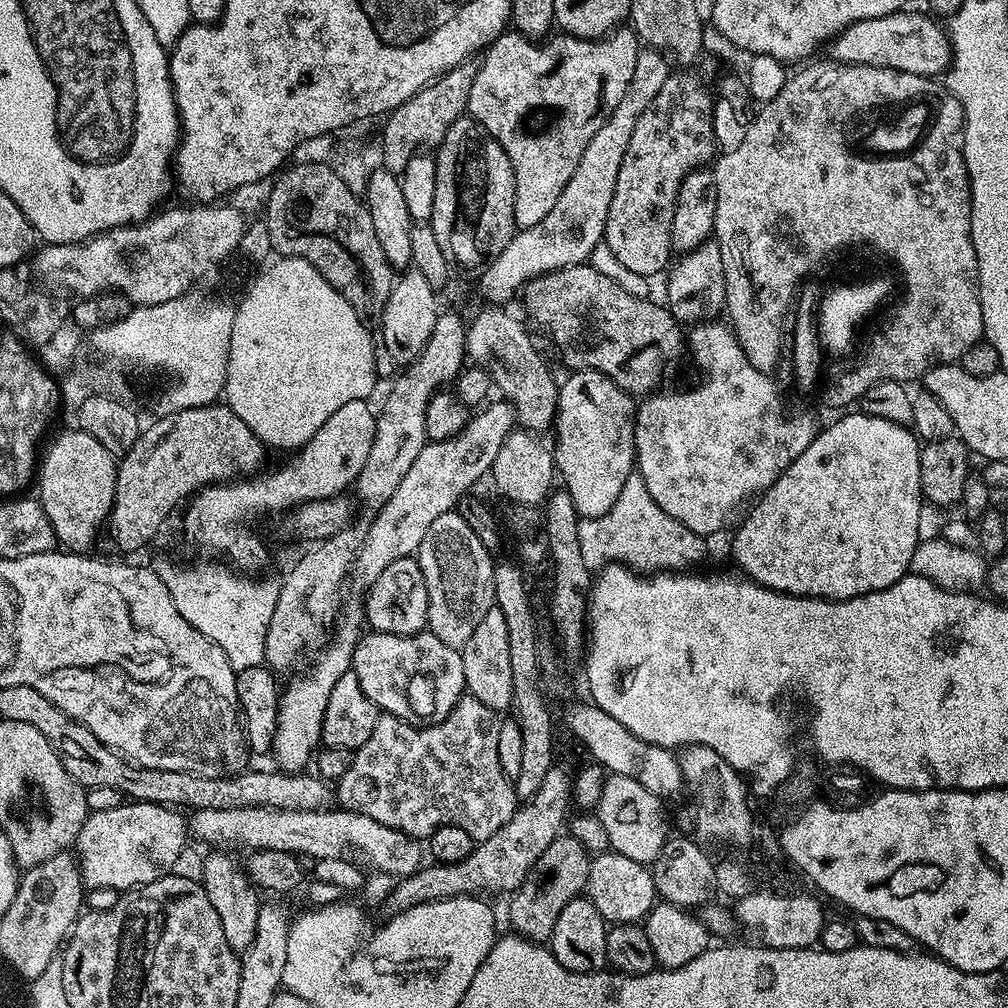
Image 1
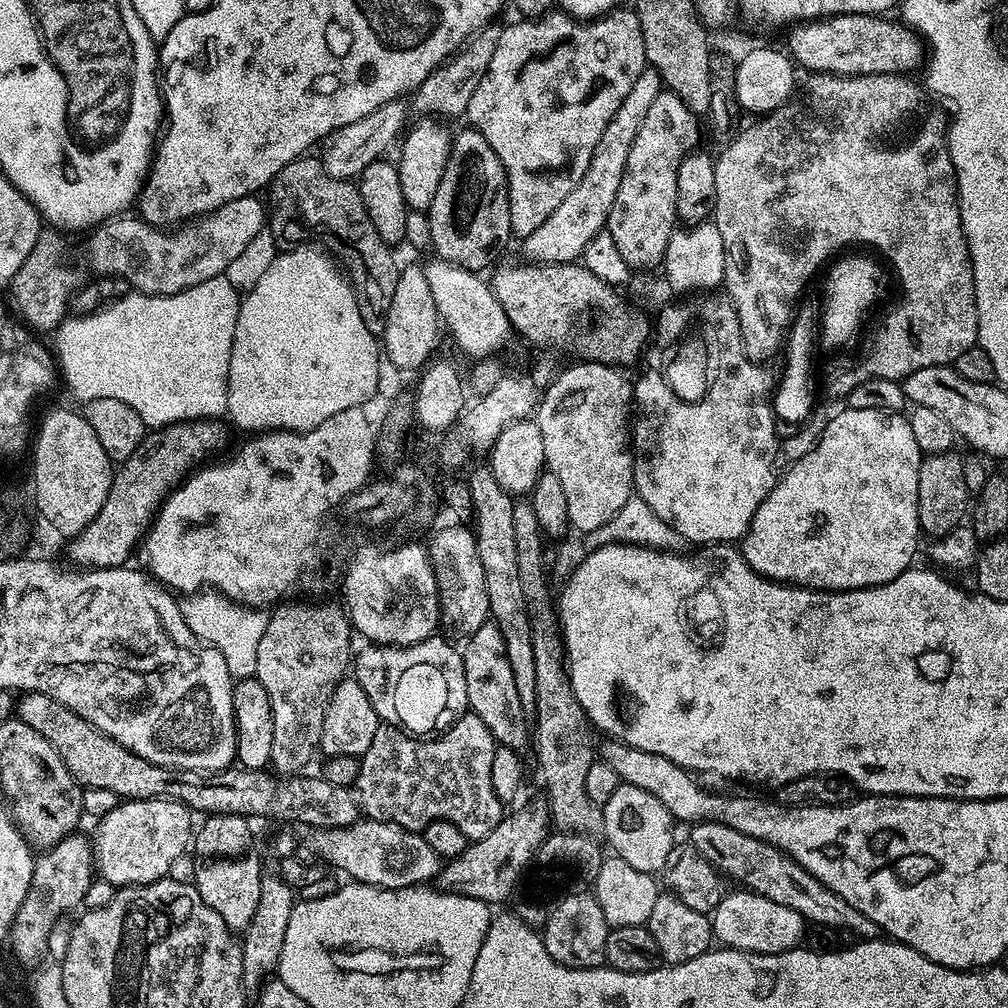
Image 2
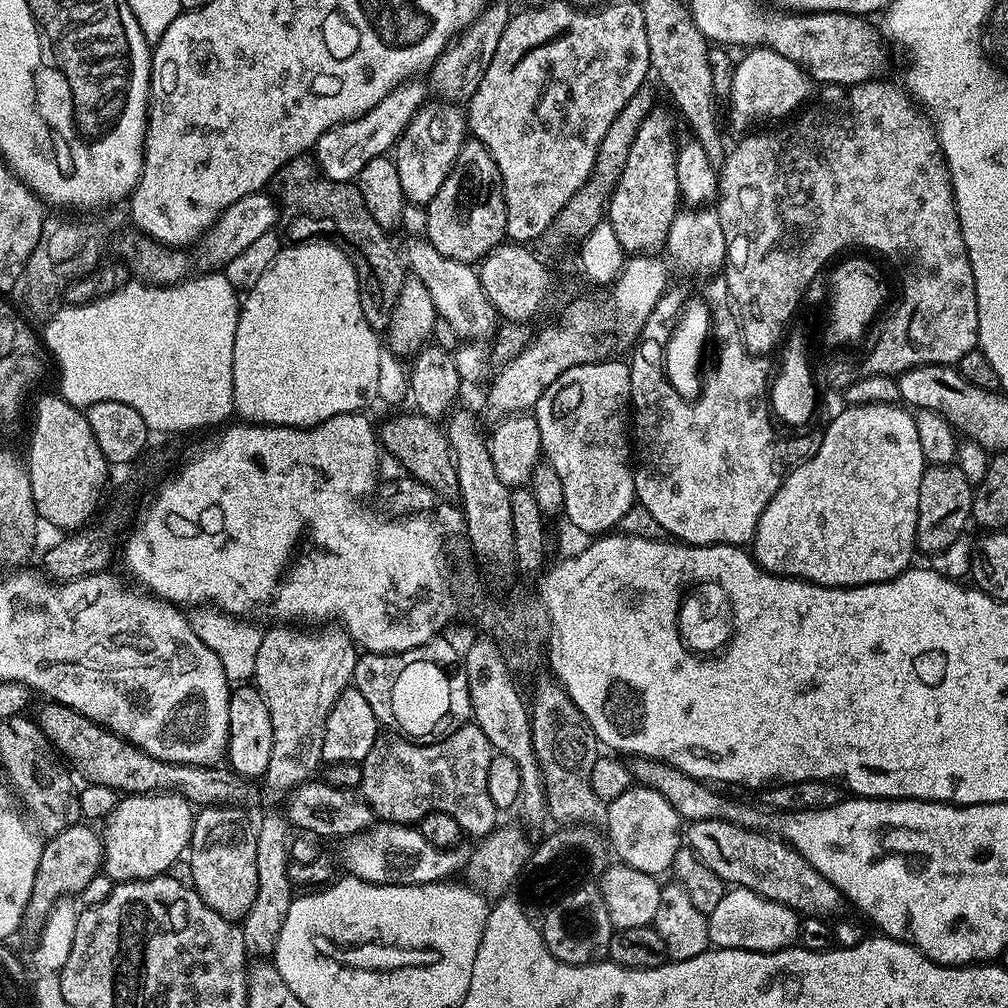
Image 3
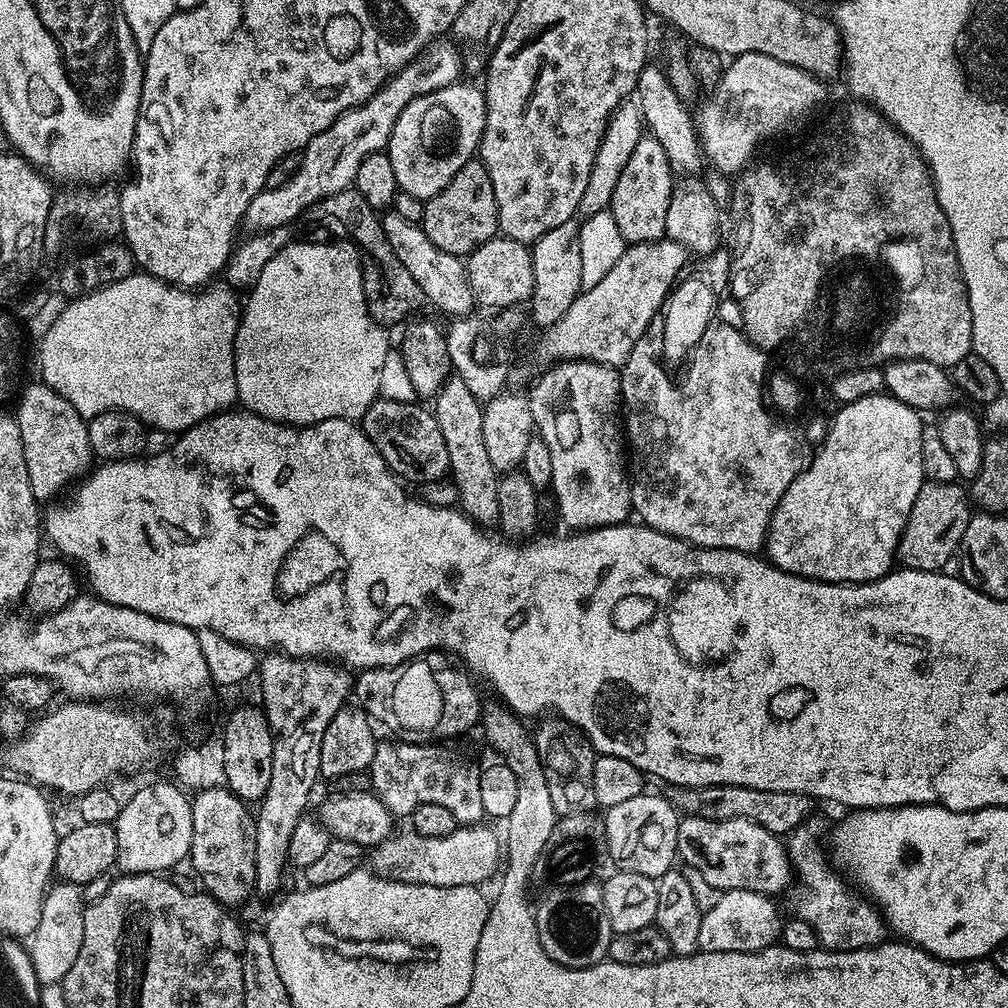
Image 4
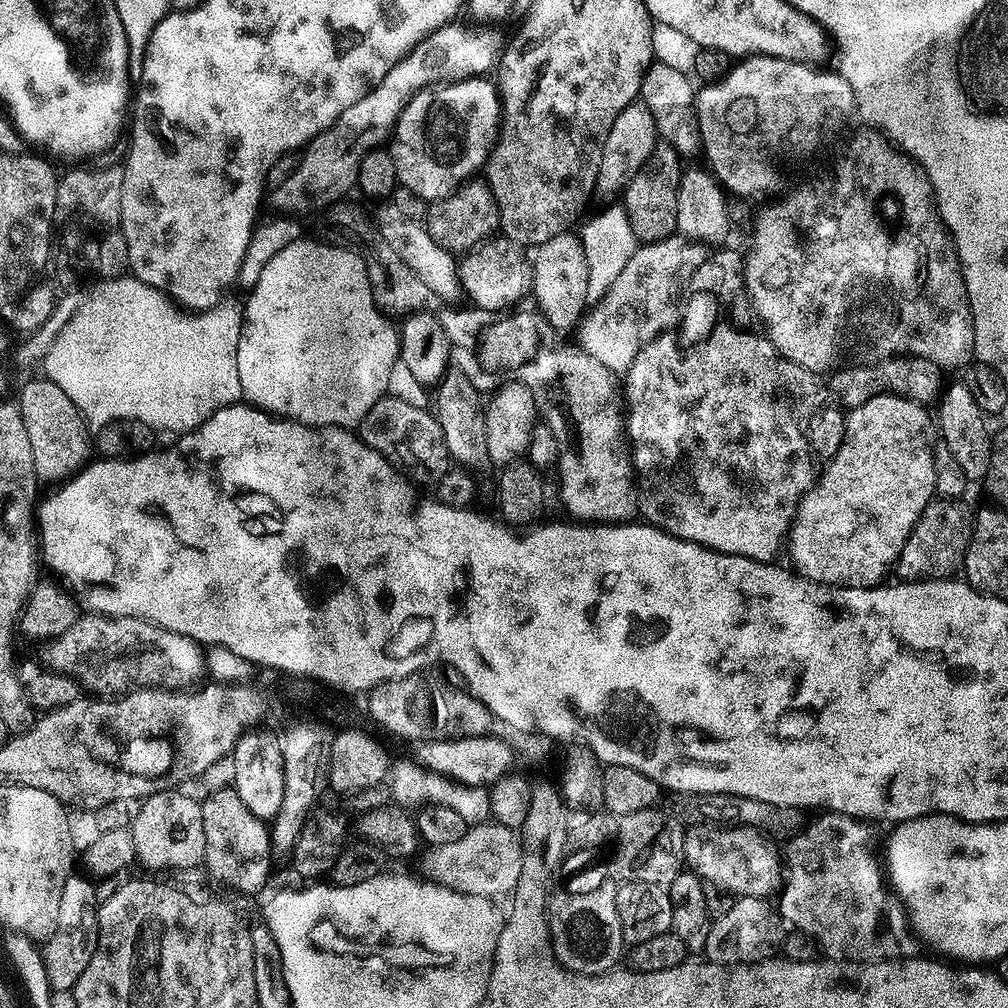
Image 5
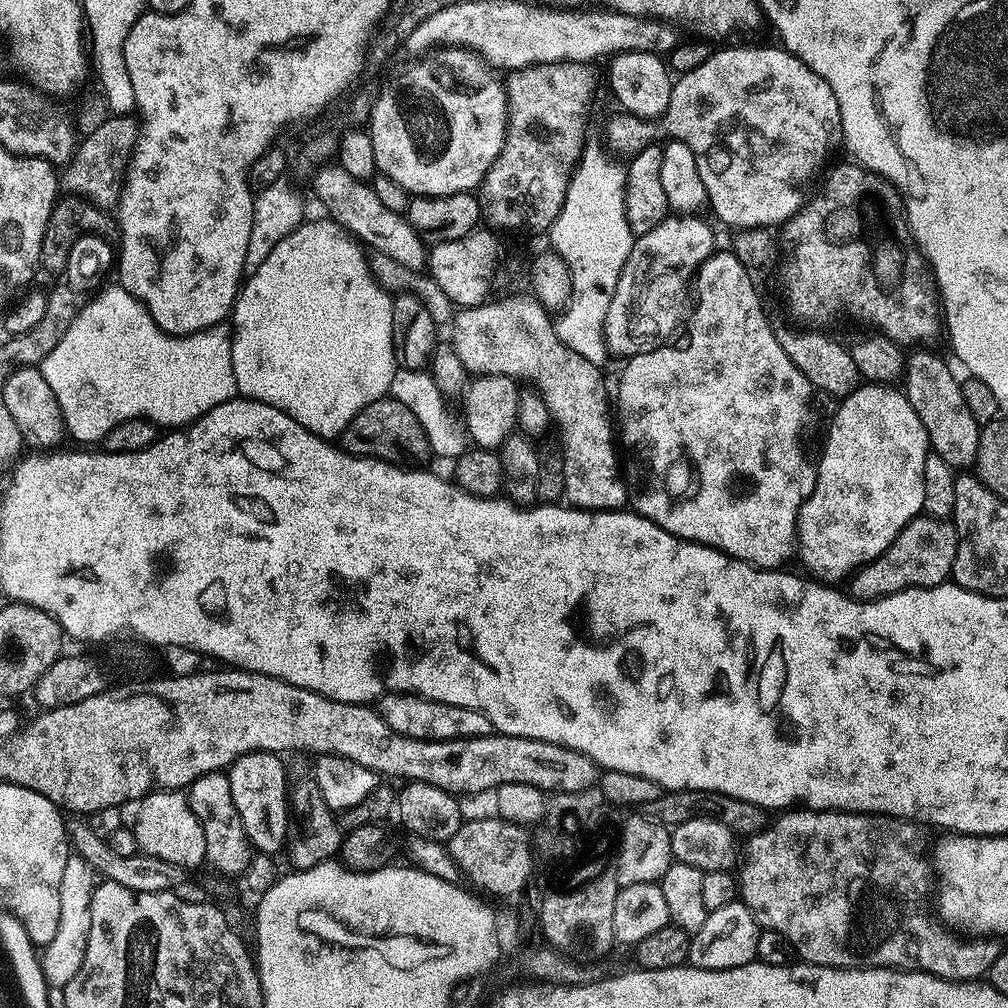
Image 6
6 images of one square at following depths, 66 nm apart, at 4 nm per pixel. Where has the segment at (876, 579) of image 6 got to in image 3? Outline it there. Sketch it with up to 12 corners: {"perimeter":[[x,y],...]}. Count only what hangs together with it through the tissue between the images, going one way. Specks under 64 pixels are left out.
{"perimeter":[[925,467],[916,548],[944,552],[972,520],[974,485]]}

